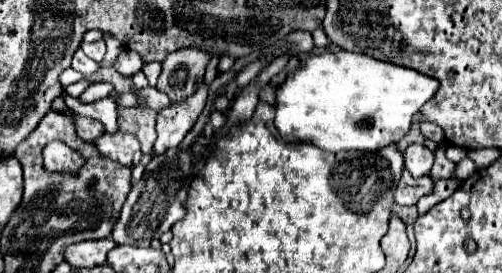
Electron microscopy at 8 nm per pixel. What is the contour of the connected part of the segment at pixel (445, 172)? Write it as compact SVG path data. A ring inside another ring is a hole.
M439 145L434 152L434 164L430 171L430 177L434 180L451 179L455 173L455 163L445 157L445 145Z

